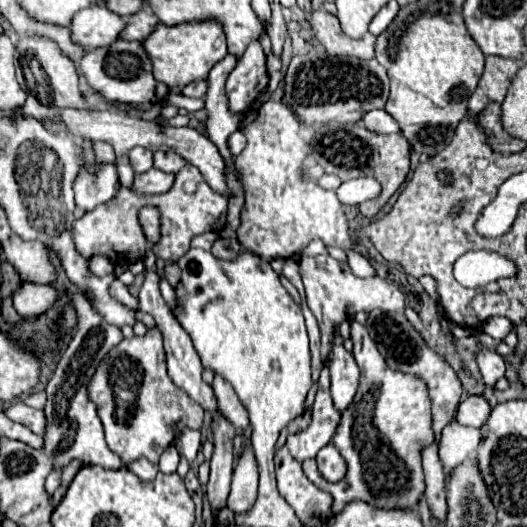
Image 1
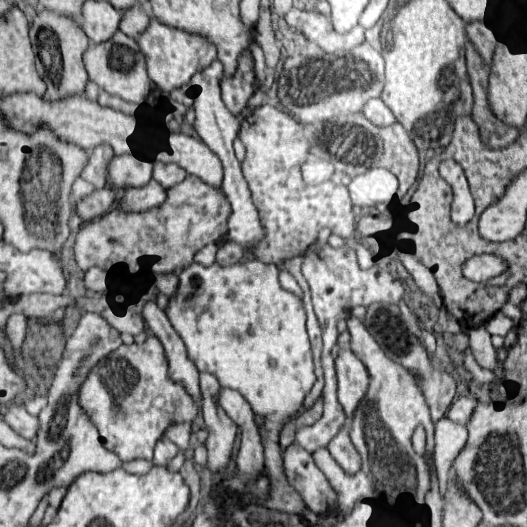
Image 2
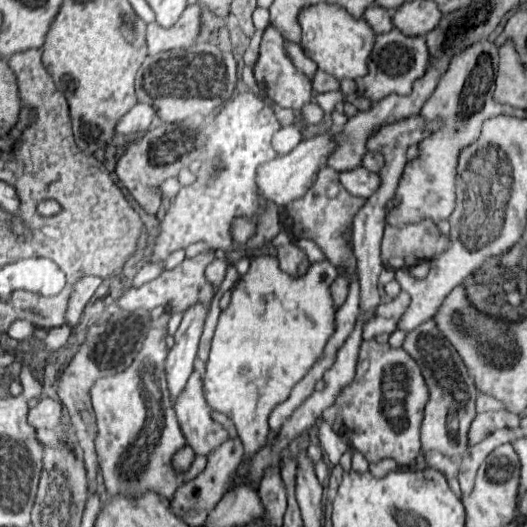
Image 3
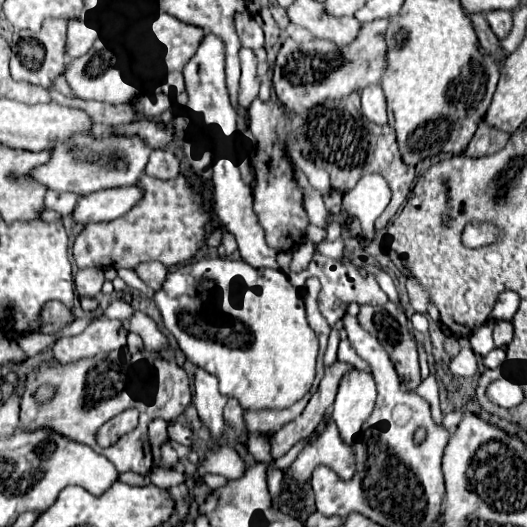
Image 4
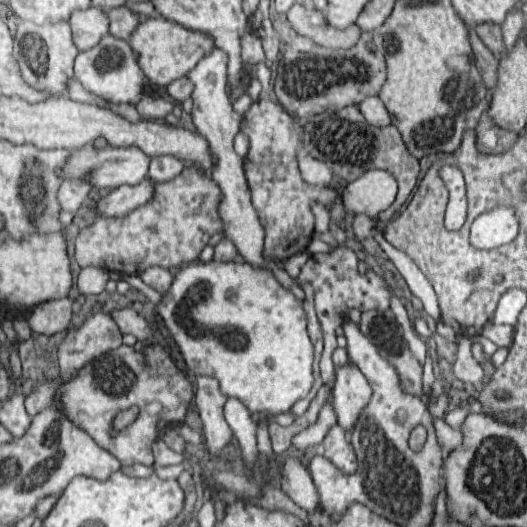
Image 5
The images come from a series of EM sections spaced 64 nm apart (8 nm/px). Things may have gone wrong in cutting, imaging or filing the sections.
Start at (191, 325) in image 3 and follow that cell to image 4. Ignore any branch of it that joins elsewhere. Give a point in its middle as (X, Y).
(357, 397)

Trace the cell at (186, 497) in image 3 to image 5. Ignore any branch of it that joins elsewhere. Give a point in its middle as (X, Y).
(295, 481)

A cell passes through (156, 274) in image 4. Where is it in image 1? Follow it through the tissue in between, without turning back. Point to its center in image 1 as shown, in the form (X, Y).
(172, 272)

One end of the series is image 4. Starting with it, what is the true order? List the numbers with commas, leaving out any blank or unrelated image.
4, 5, 2, 1, 3

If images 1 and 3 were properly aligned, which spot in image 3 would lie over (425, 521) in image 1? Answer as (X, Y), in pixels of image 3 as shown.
(98, 519)

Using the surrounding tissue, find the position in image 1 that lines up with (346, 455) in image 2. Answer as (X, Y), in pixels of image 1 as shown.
(332, 462)

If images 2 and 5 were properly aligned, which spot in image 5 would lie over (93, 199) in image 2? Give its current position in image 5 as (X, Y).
(89, 196)

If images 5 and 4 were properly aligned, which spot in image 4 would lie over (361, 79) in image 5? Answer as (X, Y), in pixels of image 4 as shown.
(369, 72)

